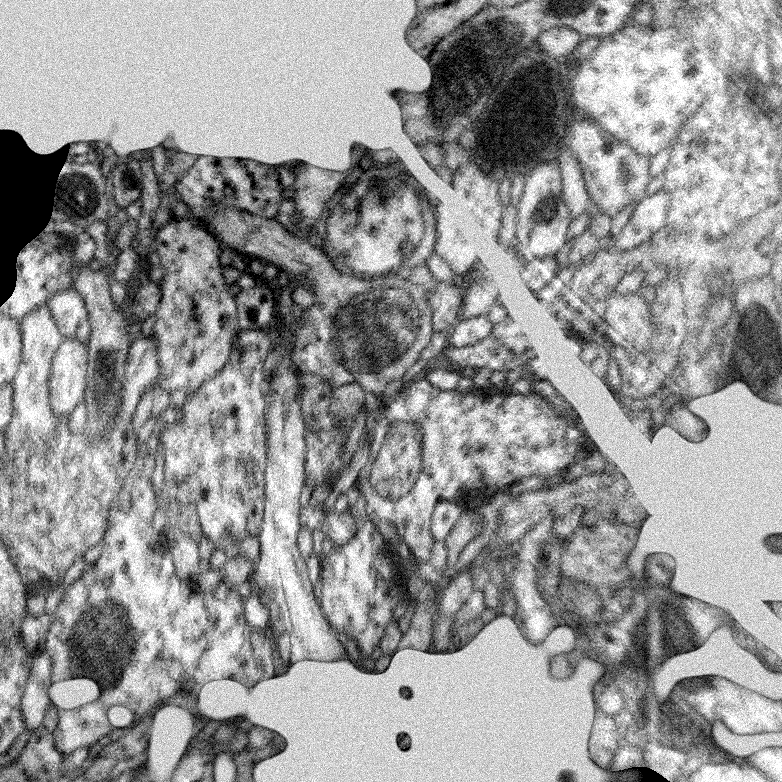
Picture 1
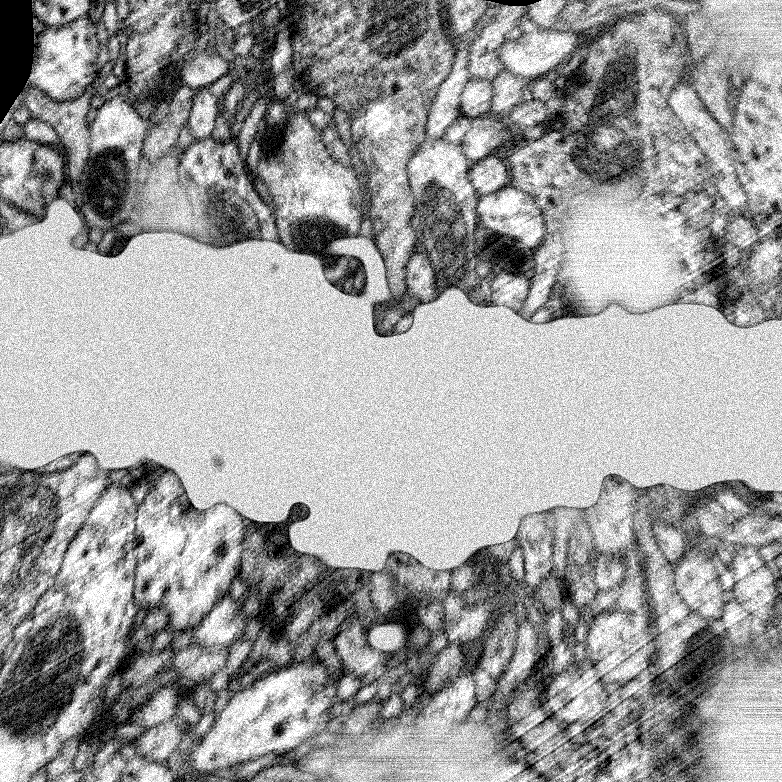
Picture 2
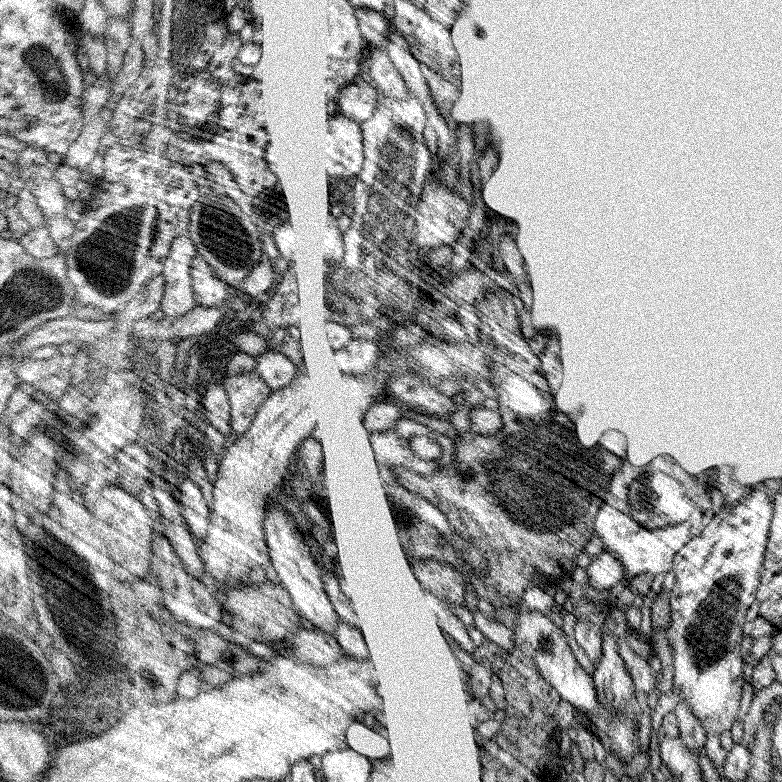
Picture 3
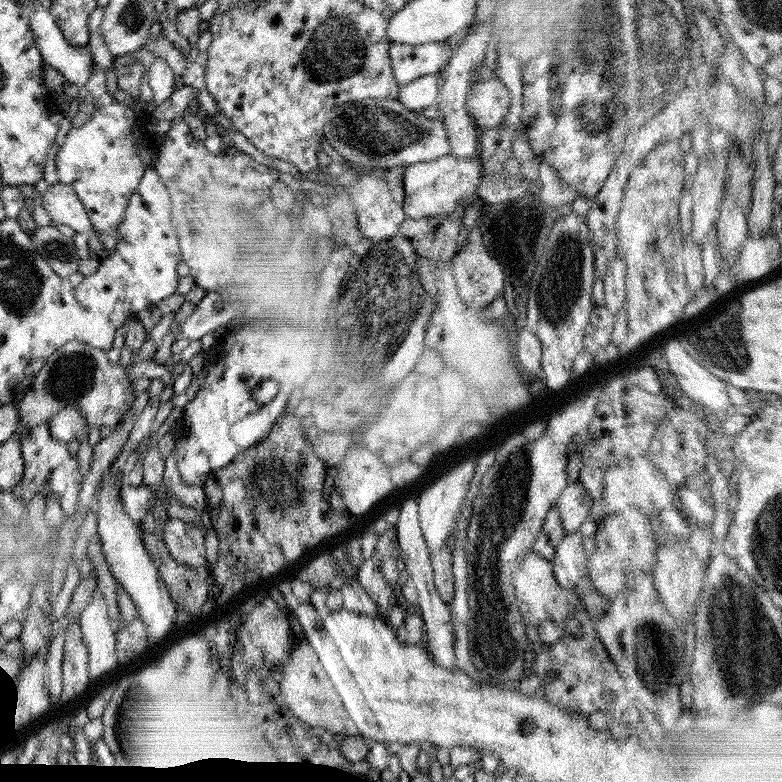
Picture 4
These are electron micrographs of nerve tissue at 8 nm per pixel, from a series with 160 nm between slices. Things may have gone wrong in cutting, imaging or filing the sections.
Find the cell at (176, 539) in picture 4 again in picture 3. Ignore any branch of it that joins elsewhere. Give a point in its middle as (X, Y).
(605, 571)

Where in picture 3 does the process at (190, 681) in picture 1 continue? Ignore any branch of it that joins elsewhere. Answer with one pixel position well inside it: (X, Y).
(712, 591)

